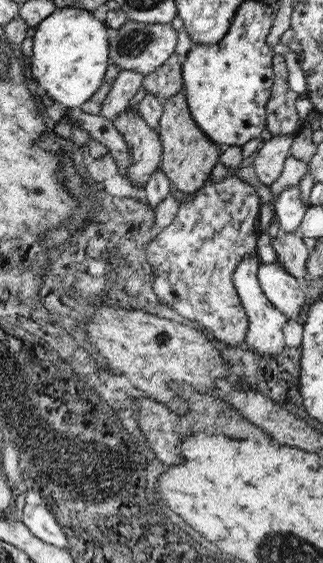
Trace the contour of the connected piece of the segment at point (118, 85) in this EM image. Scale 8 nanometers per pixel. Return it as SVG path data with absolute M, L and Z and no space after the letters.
M119 70L99 110L100 116L112 120L127 108L130 99L140 90L143 76L135 70Z

